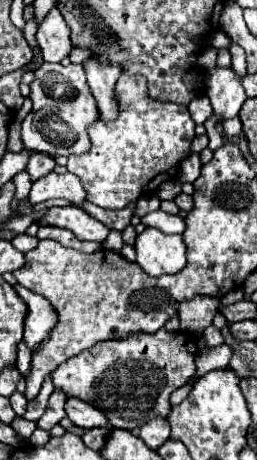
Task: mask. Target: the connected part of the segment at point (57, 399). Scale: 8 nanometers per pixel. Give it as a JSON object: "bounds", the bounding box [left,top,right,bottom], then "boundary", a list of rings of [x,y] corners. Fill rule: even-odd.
{"bounds":[38,390,66,432],"boundary":[[[54,390],[50,398],[52,398],[50,406],[46,408],[44,416],[38,420],[38,428],[40,428],[40,430],[46,430],[46,432],[48,432],[52,426],[56,426],[56,424],[66,416],[66,412],[64,412],[66,396],[64,396],[64,394],[58,394],[58,390]]]}

